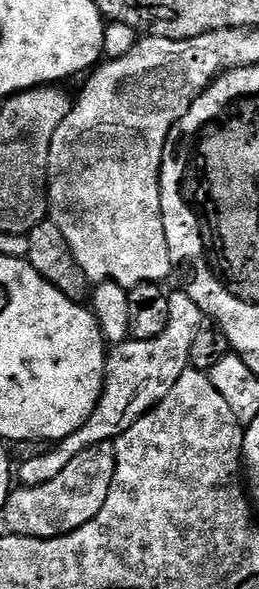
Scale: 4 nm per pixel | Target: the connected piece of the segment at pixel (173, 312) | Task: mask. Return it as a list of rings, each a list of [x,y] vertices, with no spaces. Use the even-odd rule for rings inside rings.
[[[183,292],[169,293],[168,303],[170,320],[162,336],[141,342],[129,340],[121,346],[111,347],[104,373],[104,391],[98,400],[96,411],[90,420],[86,420],[86,424],[82,424],[82,428],[78,428],[78,432],[45,449],[38,460],[19,463],[20,486],[46,484],[54,480],[54,476],[58,476],[58,472],[62,472],[62,468],[74,460],[74,456],[86,452],[86,448],[121,438],[141,416],[153,410],[169,394],[174,384],[178,384],[182,372],[189,369],[190,348],[194,348],[194,336],[198,336],[200,331],[202,315],[198,304],[194,304],[194,300],[190,300],[190,296]]]

